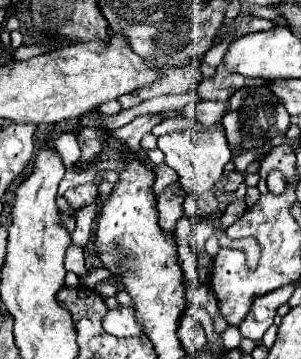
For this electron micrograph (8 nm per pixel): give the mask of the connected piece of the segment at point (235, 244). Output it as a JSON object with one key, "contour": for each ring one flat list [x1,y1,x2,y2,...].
{"contour":[[216,225,214,235,218,237,221,248,229,247,232,249,242,250,246,254,248,268,251,271,256,269,260,259,261,248,254,238,249,237,242,240,230,240,228,239,225,231,220,231,220,229,218,229,218,225]]}

